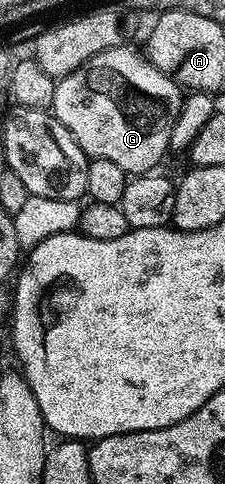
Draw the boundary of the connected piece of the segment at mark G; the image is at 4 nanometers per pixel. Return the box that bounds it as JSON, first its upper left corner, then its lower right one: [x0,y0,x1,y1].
[51,45,183,177]

